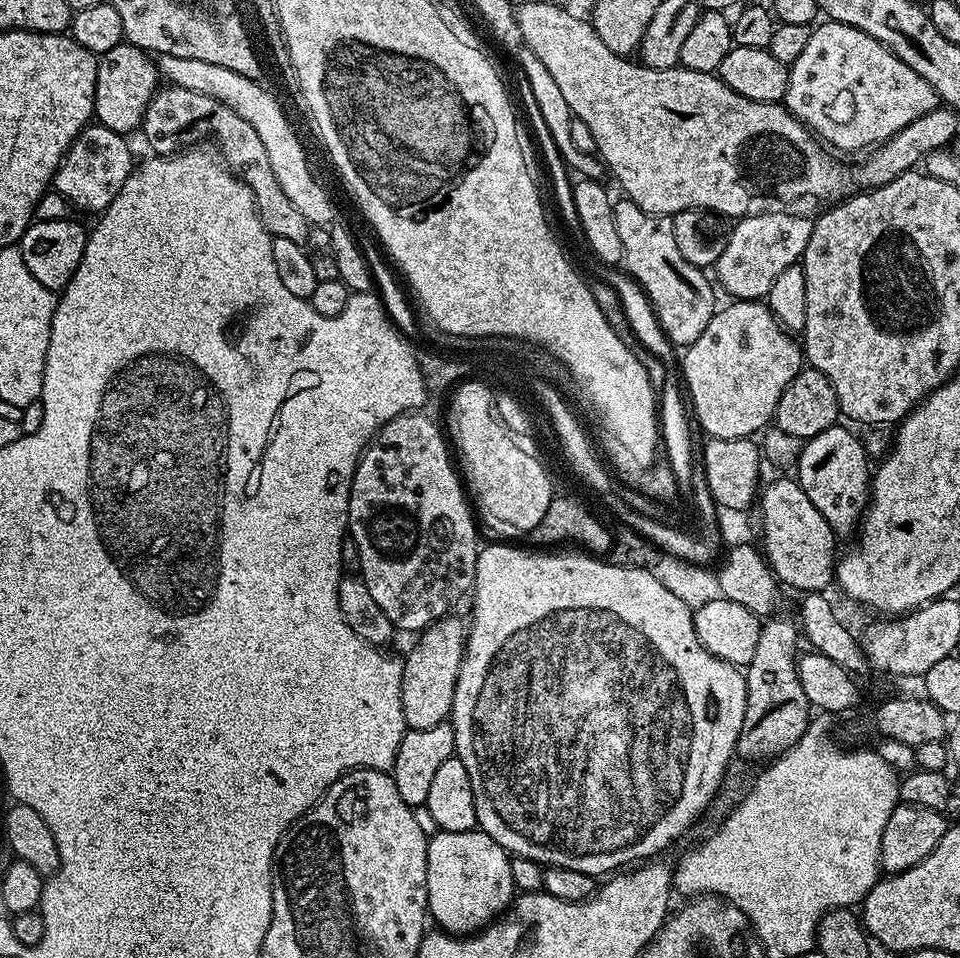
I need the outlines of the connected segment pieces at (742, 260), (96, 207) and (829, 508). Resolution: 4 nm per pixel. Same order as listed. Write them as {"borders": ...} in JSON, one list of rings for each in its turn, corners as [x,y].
{"borders":[[[[763,212],[757,216],[746,216],[731,225],[726,242],[726,250],[722,250],[722,258],[714,265],[715,279],[729,292],[729,297],[736,300],[763,301],[768,295],[770,286],[774,286],[774,278],[786,270],[786,266],[797,263],[806,250],[806,242],[810,242],[813,221],[804,214],[791,212]]],[[[98,122],[89,123],[74,138],[70,150],[64,155],[64,160],[58,166],[52,178],[51,187],[62,194],[73,209],[99,214],[114,202],[114,198],[126,186],[126,178],[134,170],[132,164],[132,148],[125,137],[119,132],[110,130]]],[[[837,426],[822,430],[814,438],[803,441],[794,476],[799,480],[806,498],[814,502],[818,514],[826,518],[837,537],[844,538],[857,531],[870,499],[870,456],[862,443],[848,428]]]]}

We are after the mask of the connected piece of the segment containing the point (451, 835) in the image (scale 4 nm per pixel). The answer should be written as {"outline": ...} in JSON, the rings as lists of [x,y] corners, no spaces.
{"outline":[[[441,832],[428,842],[428,915],[449,934],[471,934],[491,924],[517,895],[513,861],[485,832]]]}

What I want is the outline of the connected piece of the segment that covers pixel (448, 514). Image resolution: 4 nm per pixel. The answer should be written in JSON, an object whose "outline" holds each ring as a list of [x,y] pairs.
{"outline":[[[409,410],[402,416],[396,416],[392,420],[387,420],[376,433],[371,444],[364,449],[360,455],[360,461],[356,463],[354,478],[352,479],[352,489],[348,495],[348,531],[347,535],[356,544],[358,558],[360,559],[359,575],[363,576],[366,586],[370,586],[370,594],[374,602],[378,602],[382,614],[390,618],[393,629],[411,634],[419,634],[433,624],[435,620],[441,620],[443,616],[449,615],[452,608],[460,599],[467,597],[471,593],[476,583],[476,563],[478,554],[482,547],[482,540],[476,537],[476,528],[478,529],[478,520],[474,515],[473,505],[470,503],[469,493],[462,483],[461,473],[454,463],[453,453],[450,451],[449,441],[445,433],[428,416],[420,416],[419,411]]]}

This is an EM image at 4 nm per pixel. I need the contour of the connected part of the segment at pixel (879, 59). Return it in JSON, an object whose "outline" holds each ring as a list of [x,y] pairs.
{"outline":[[[836,20],[823,23],[812,28],[810,42],[790,65],[782,103],[825,145],[863,153],[938,107],[930,82],[914,74],[885,44],[854,26]]]}

